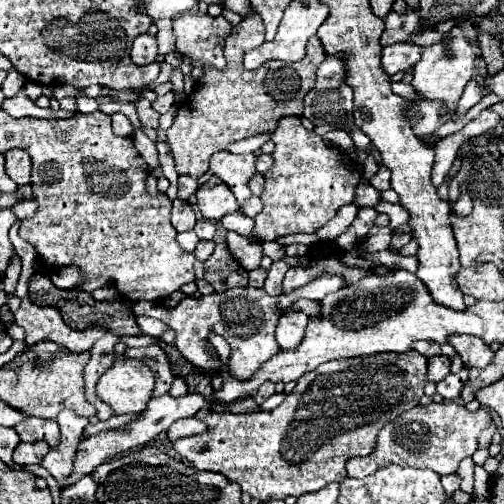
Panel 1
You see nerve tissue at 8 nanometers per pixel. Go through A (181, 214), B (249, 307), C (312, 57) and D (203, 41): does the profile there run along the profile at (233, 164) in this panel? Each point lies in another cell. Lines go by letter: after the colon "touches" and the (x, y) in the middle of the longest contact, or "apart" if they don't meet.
A: apart
B: apart
C: touches (215, 153)
D: apart

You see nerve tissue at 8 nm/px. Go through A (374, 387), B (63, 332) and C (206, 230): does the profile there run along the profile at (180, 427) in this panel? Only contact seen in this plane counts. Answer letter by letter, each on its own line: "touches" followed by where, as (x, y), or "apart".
A: touches (194, 434)
B: apart
C: apart

